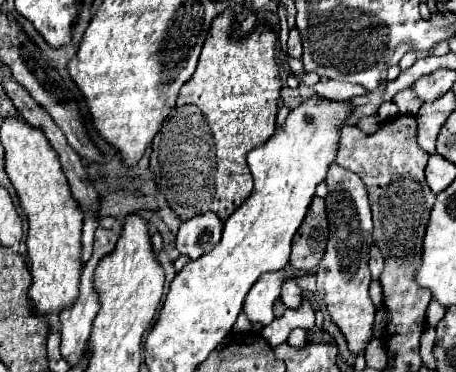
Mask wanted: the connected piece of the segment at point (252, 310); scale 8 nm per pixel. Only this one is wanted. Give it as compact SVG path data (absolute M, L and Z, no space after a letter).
M287 268L281 272L267 272L265 276L261 276L261 280L257 280L257 284L249 290L249 296L245 300L245 314L249 316L251 322L257 322L261 326L269 326L275 320L273 314L273 302L277 300L281 286L285 280L289 278L299 278L299 276L313 276L317 274L317 268L313 270L295 270L295 268Z

